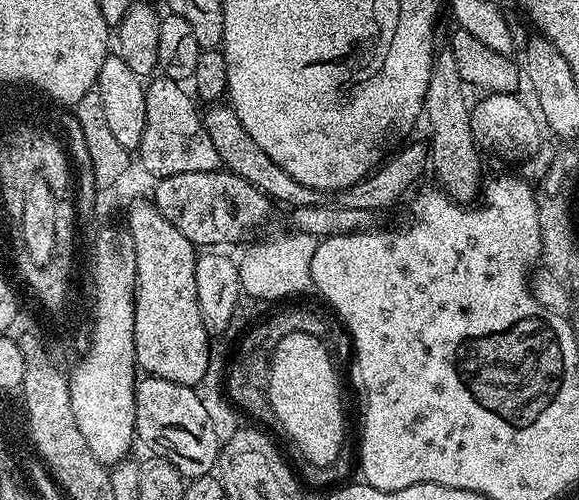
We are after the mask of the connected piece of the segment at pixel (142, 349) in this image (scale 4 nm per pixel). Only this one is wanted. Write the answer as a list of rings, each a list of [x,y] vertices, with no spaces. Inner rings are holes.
[[[135,201],[128,206],[127,228],[135,239],[135,263],[137,286],[134,295],[134,345],[136,368],[142,374],[159,379],[171,379],[171,383],[195,386],[208,371],[211,358],[209,340],[211,334],[199,311],[199,299],[195,291],[195,263],[198,250],[158,211],[152,201]]]

